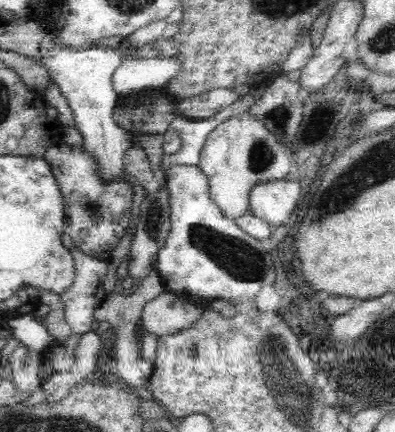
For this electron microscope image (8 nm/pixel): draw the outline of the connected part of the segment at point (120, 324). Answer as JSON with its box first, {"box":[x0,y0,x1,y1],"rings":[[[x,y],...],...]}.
{"box":[94,264,163,393],"rings":[[[153,264],[147,275],[138,279],[138,284],[133,293],[129,294],[129,297],[123,298],[115,294],[101,295],[99,305],[94,313],[94,318],[99,323],[107,323],[111,328],[112,335],[114,335],[114,367],[117,379],[129,391],[135,393],[140,388],[147,389],[148,377],[152,374],[152,370],[141,357],[139,340],[137,340],[137,327],[140,325],[143,307],[149,301],[153,301],[159,293],[163,293],[163,282],[161,282],[159,270]]]}

